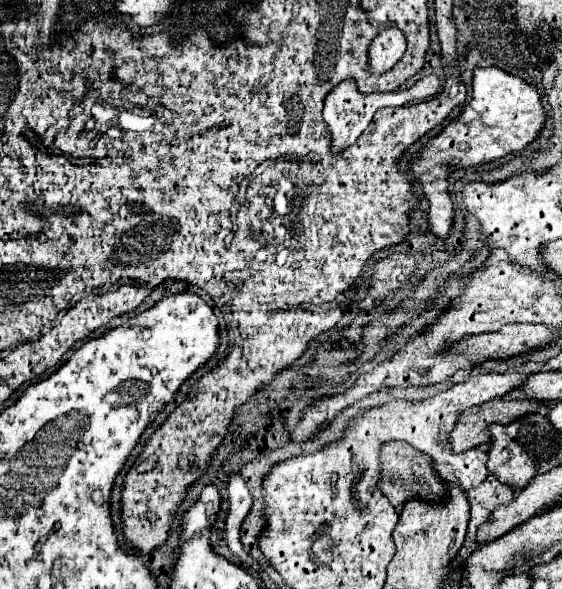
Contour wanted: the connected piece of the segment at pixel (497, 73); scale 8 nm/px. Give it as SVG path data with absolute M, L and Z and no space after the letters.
M479 67L473 75L473 99L437 137L429 139L421 155L411 161L413 177L419 179L425 197L429 199L429 227L437 237L449 237L455 209L449 197L449 173L457 169L479 167L483 163L503 159L531 145L545 125L545 109L537 89L523 79L517 79L497 67Z

